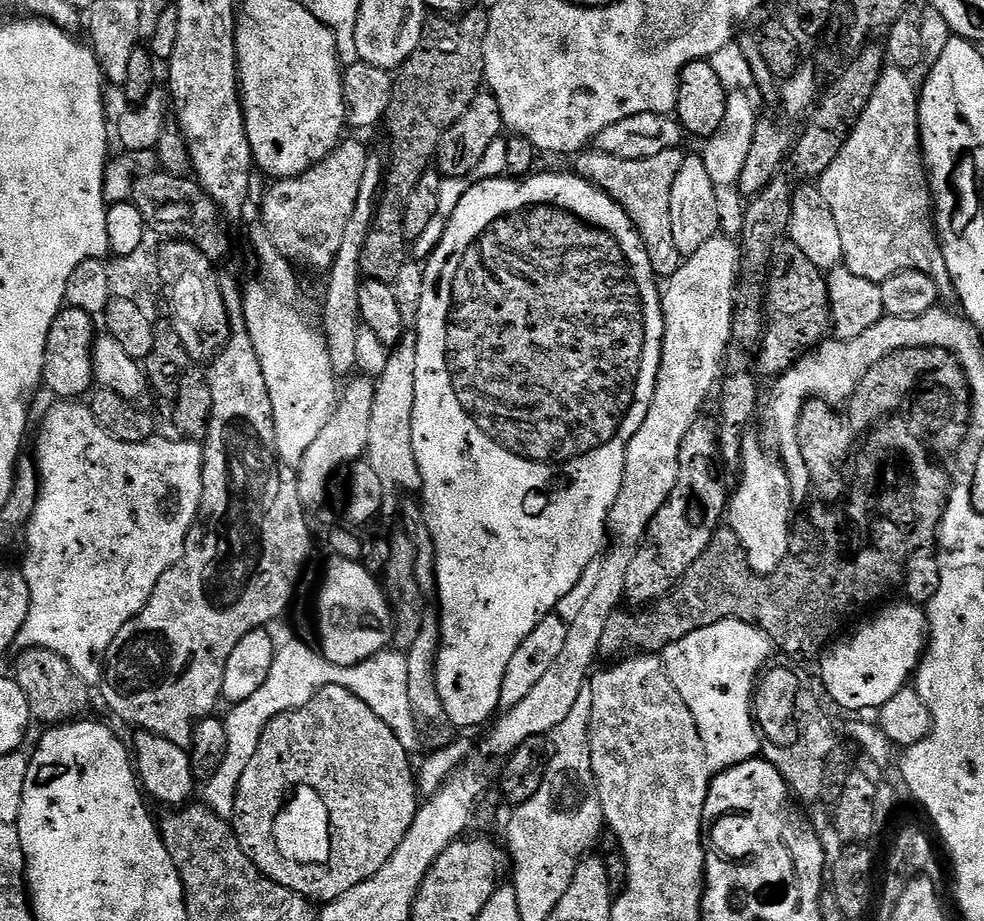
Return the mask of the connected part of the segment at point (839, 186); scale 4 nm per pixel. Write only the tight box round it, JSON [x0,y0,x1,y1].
[818,66,938,282]

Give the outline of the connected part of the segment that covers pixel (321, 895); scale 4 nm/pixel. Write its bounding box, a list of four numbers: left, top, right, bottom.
[230,685,418,902]

